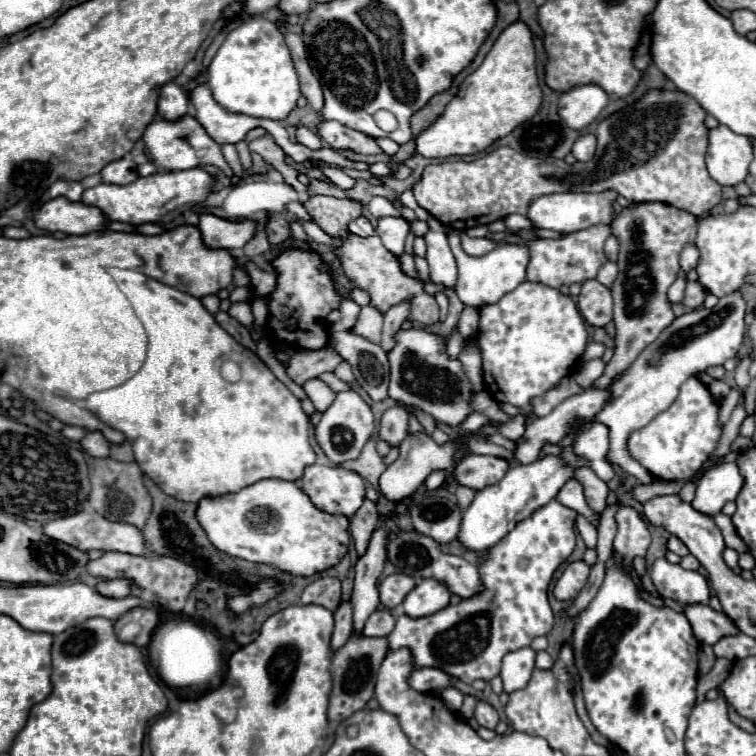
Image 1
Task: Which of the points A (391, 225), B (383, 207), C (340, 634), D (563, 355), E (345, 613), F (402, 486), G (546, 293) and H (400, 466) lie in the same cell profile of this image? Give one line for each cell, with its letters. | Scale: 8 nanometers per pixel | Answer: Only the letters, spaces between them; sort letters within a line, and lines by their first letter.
A
B
C E
D G
F H

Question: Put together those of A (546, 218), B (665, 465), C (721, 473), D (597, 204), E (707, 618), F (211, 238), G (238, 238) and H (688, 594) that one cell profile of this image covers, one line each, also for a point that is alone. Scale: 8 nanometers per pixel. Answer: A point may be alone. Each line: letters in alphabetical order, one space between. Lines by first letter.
A D
B
C
E
F G
H

